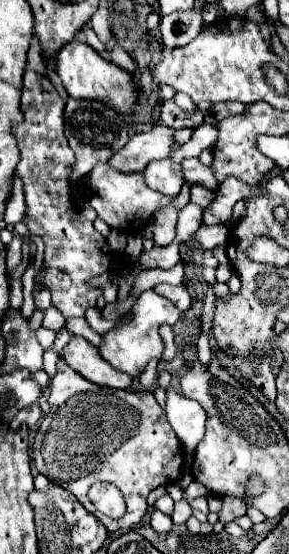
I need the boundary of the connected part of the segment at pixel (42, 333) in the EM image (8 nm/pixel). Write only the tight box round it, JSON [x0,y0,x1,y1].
[35,327,55,349]

